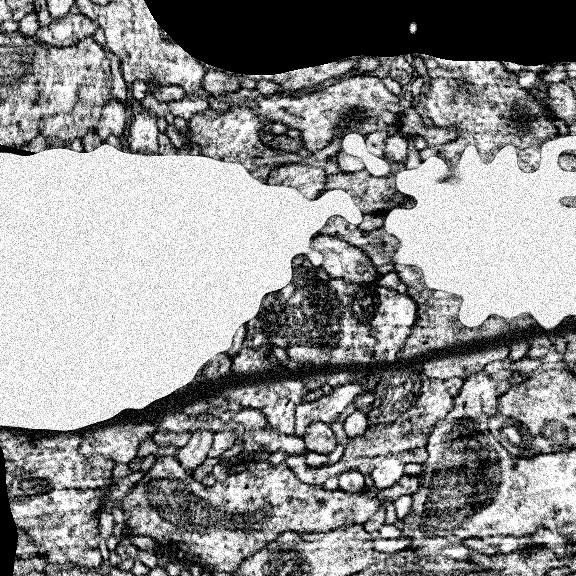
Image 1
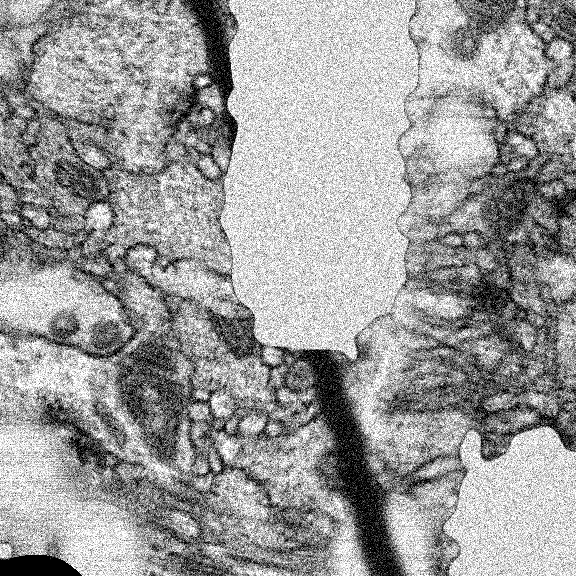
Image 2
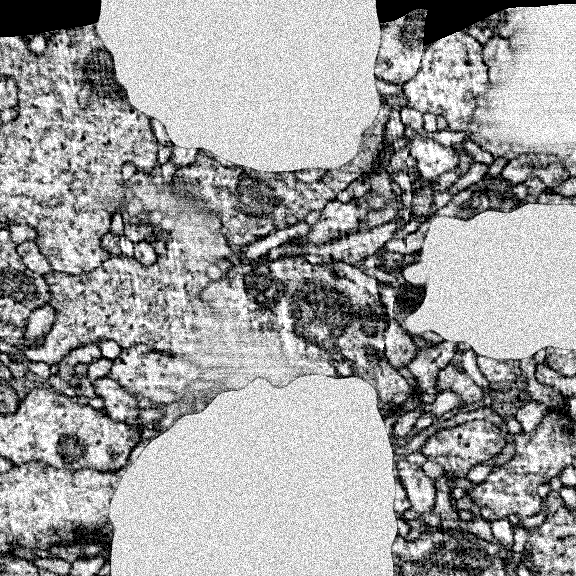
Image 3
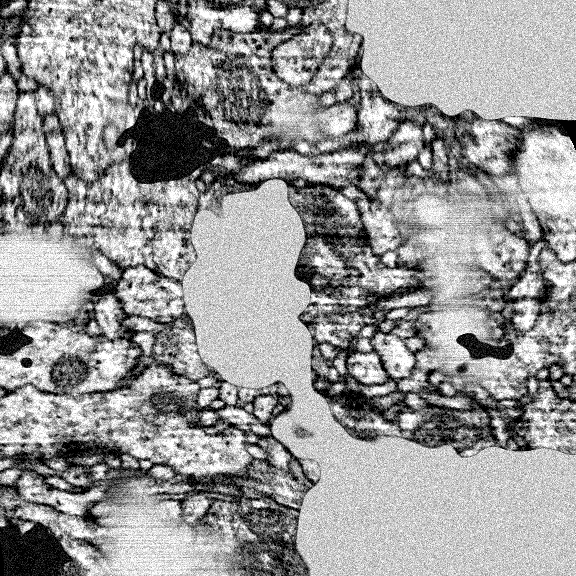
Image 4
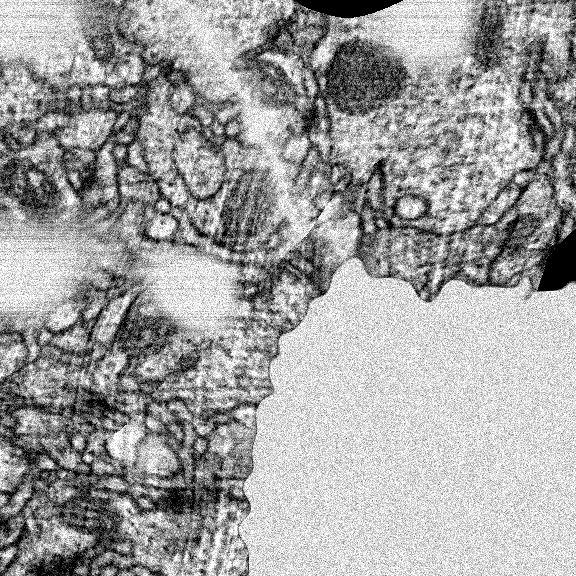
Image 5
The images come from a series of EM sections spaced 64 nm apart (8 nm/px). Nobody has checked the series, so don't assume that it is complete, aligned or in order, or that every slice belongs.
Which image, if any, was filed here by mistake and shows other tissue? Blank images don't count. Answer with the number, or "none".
none

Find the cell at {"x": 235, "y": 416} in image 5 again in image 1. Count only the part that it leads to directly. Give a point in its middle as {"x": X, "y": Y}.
{"x": 365, "y": 403}

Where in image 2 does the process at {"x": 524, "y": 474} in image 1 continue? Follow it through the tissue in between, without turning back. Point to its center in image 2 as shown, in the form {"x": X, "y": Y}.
{"x": 135, "y": 406}

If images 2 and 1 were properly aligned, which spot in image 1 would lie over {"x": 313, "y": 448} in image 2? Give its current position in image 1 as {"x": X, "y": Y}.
{"x": 286, "y": 500}

